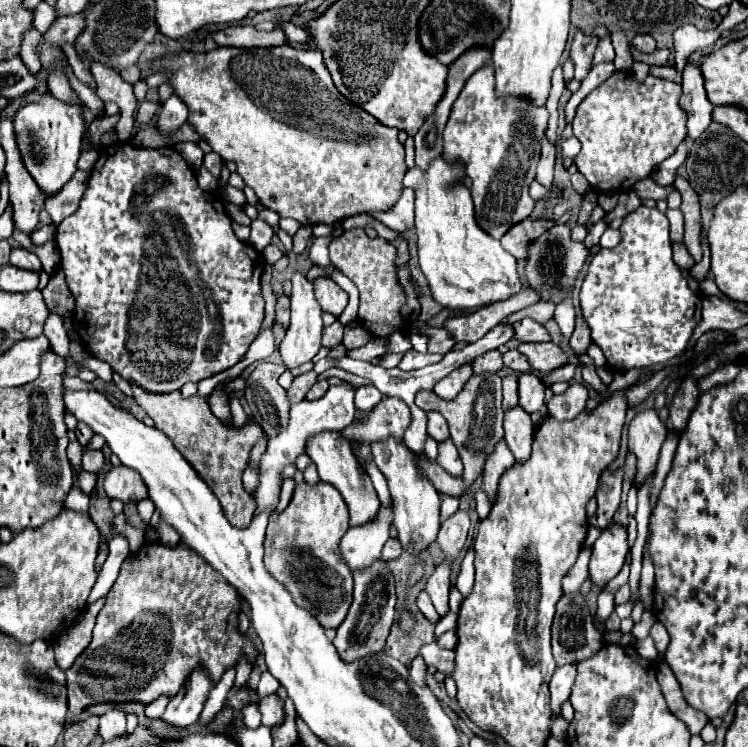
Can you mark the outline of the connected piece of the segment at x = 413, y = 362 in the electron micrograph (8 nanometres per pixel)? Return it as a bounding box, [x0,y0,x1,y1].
[398,349,444,371]

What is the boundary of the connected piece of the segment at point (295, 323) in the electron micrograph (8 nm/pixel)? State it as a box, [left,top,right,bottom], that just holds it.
[280,273,322,369]

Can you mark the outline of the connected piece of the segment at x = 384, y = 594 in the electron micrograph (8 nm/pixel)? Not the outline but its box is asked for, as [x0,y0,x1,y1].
[334,561,396,661]

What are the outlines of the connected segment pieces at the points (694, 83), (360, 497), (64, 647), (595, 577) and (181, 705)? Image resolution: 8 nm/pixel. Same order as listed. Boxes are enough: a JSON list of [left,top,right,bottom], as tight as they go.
[[680,63,712,137],[306,431,382,525],[54,597,105,669],[588,523,628,589],[162,667,214,727]]

